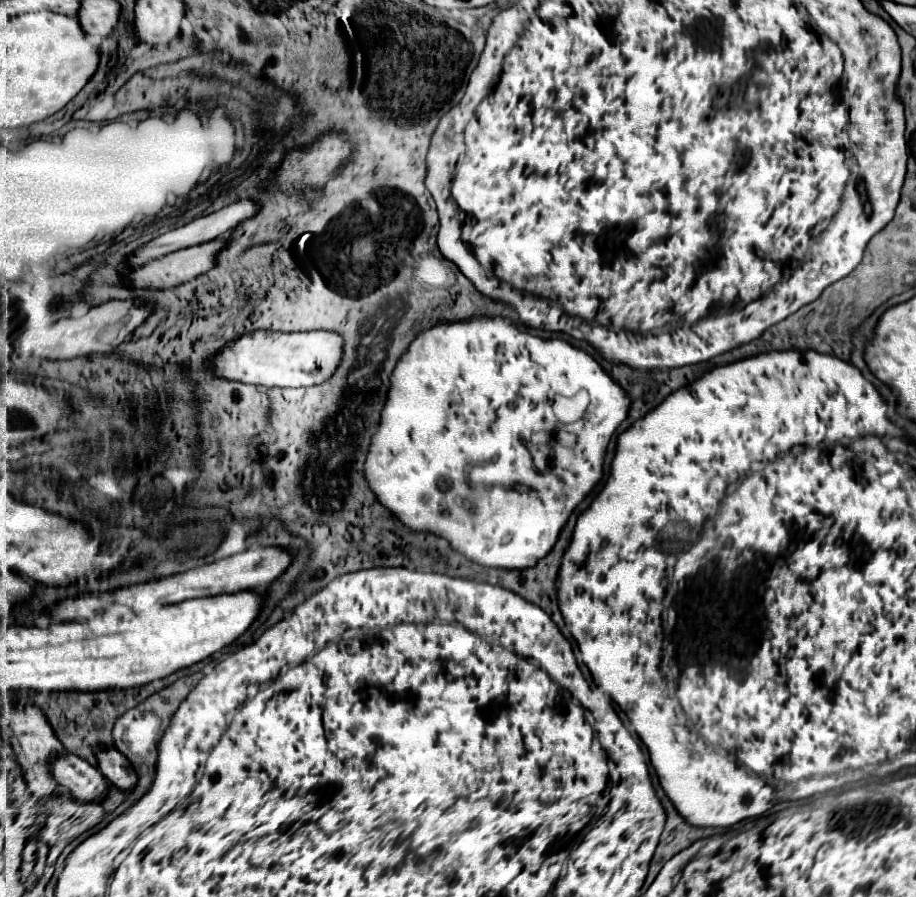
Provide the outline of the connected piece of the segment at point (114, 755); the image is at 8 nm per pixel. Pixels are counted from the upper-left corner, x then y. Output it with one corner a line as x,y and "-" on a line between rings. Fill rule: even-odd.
102,748
98,754
98,768
100,772
122,790
130,790
136,782
136,772
132,770
132,764
124,754
120,754
116,748

